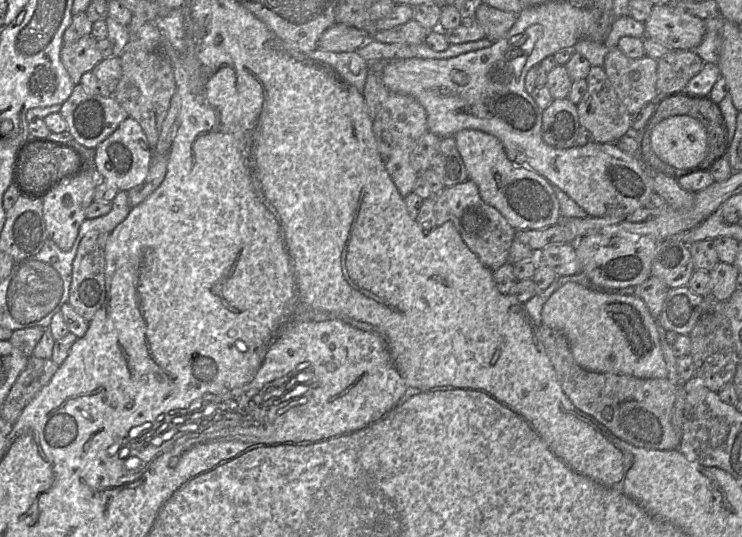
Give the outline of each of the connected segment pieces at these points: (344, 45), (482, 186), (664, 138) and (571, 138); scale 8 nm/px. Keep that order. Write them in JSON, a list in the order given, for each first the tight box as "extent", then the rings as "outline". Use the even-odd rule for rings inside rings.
[{"extent":[318,23,369,52],"outline":[[[335,23],[321,35],[318,49],[331,52],[356,51],[369,40],[369,35],[361,29],[343,23]]]},{"extent":[453,129,562,230],"outline":[[[462,129],[456,132],[453,138],[468,178],[477,185],[482,200],[496,208],[513,228],[516,230],[543,229],[559,223],[562,215],[552,184],[538,173],[510,161],[499,139],[474,129]]]},{"extent":[651,116,708,169],"outline":[[[673,116],[651,131],[651,148],[664,163],[686,169],[699,166],[706,157],[708,137],[703,125],[690,116]]]},{"extent":[542,98,579,149],"outline":[[[567,98],[555,99],[542,110],[542,138],[553,148],[565,149],[576,145],[579,128],[577,105]]]}]

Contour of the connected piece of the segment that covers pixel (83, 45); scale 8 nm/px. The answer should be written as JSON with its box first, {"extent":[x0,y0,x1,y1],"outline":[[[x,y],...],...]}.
{"extent":[60,35,103,85],"outline":[[[91,35],[63,44],[60,59],[74,85],[80,84],[82,75],[103,60],[97,40]]]}

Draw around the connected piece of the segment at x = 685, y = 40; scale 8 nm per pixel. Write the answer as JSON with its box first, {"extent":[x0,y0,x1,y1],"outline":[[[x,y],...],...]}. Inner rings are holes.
{"extent":[644,4,706,50],"outline":[[[673,4],[653,5],[644,26],[646,37],[670,50],[692,50],[706,33],[705,20],[681,11]]]}

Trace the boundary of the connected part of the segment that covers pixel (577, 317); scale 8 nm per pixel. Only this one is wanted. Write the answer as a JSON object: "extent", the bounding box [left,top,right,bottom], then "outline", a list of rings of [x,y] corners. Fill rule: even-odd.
{"extent":[541,282,669,378],"outline":[[[569,282],[546,300],[541,315],[542,325],[565,335],[574,360],[585,370],[638,378],[667,378],[669,375],[657,320],[638,296],[600,292]]]}

